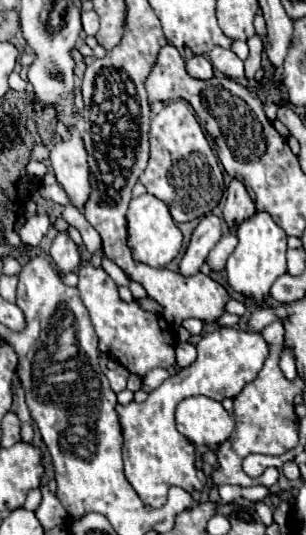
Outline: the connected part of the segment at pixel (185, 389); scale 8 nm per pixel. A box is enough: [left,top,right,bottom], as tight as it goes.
[116,327,268,509]

